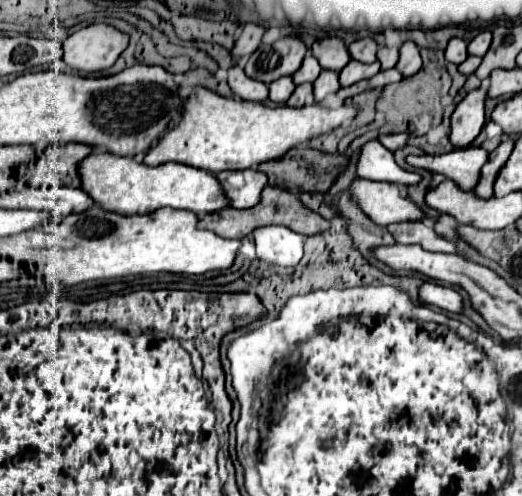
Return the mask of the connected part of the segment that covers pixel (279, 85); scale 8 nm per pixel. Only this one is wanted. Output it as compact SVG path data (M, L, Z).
M284 76L284 78L278 78L276 82L270 84L270 96L268 98L272 102L286 102L292 92L294 92L294 82L290 76Z

